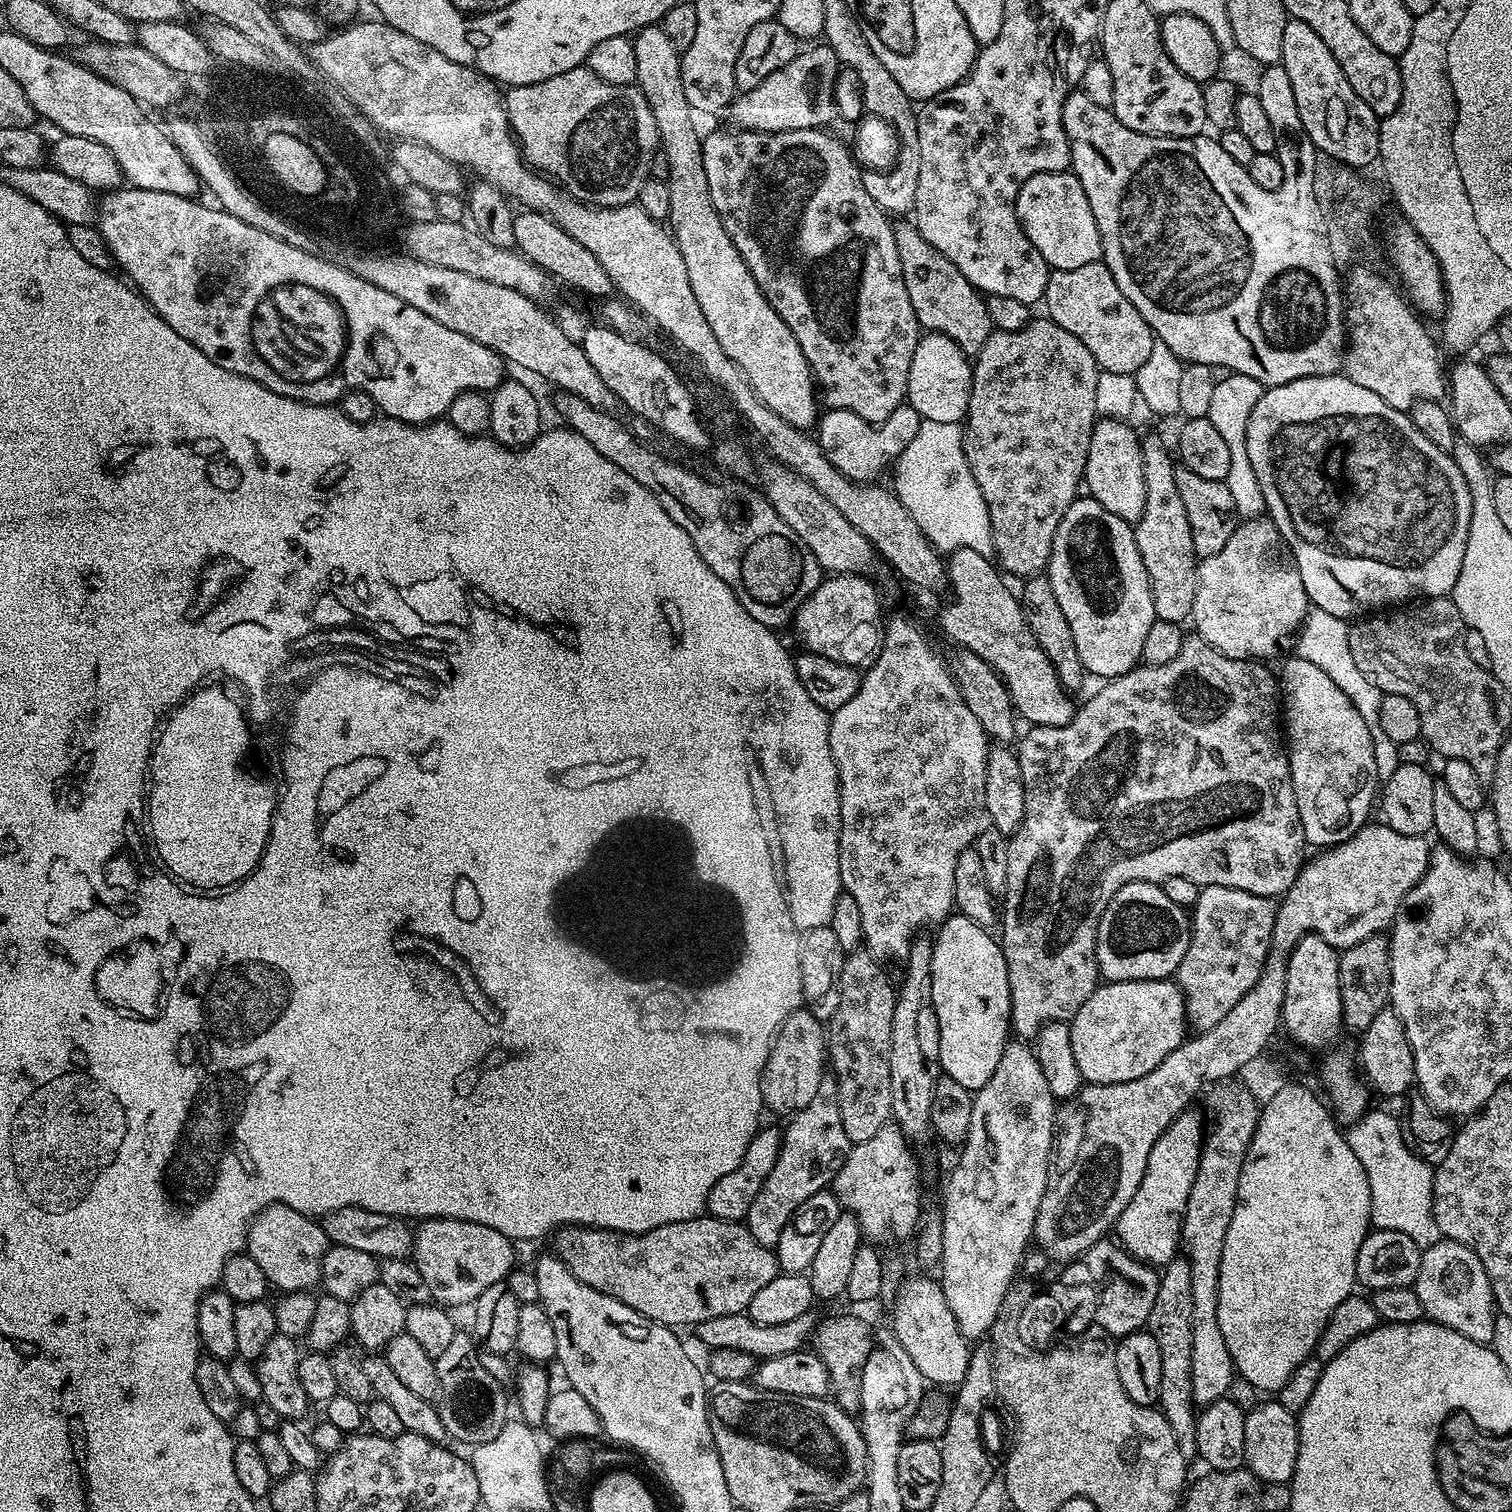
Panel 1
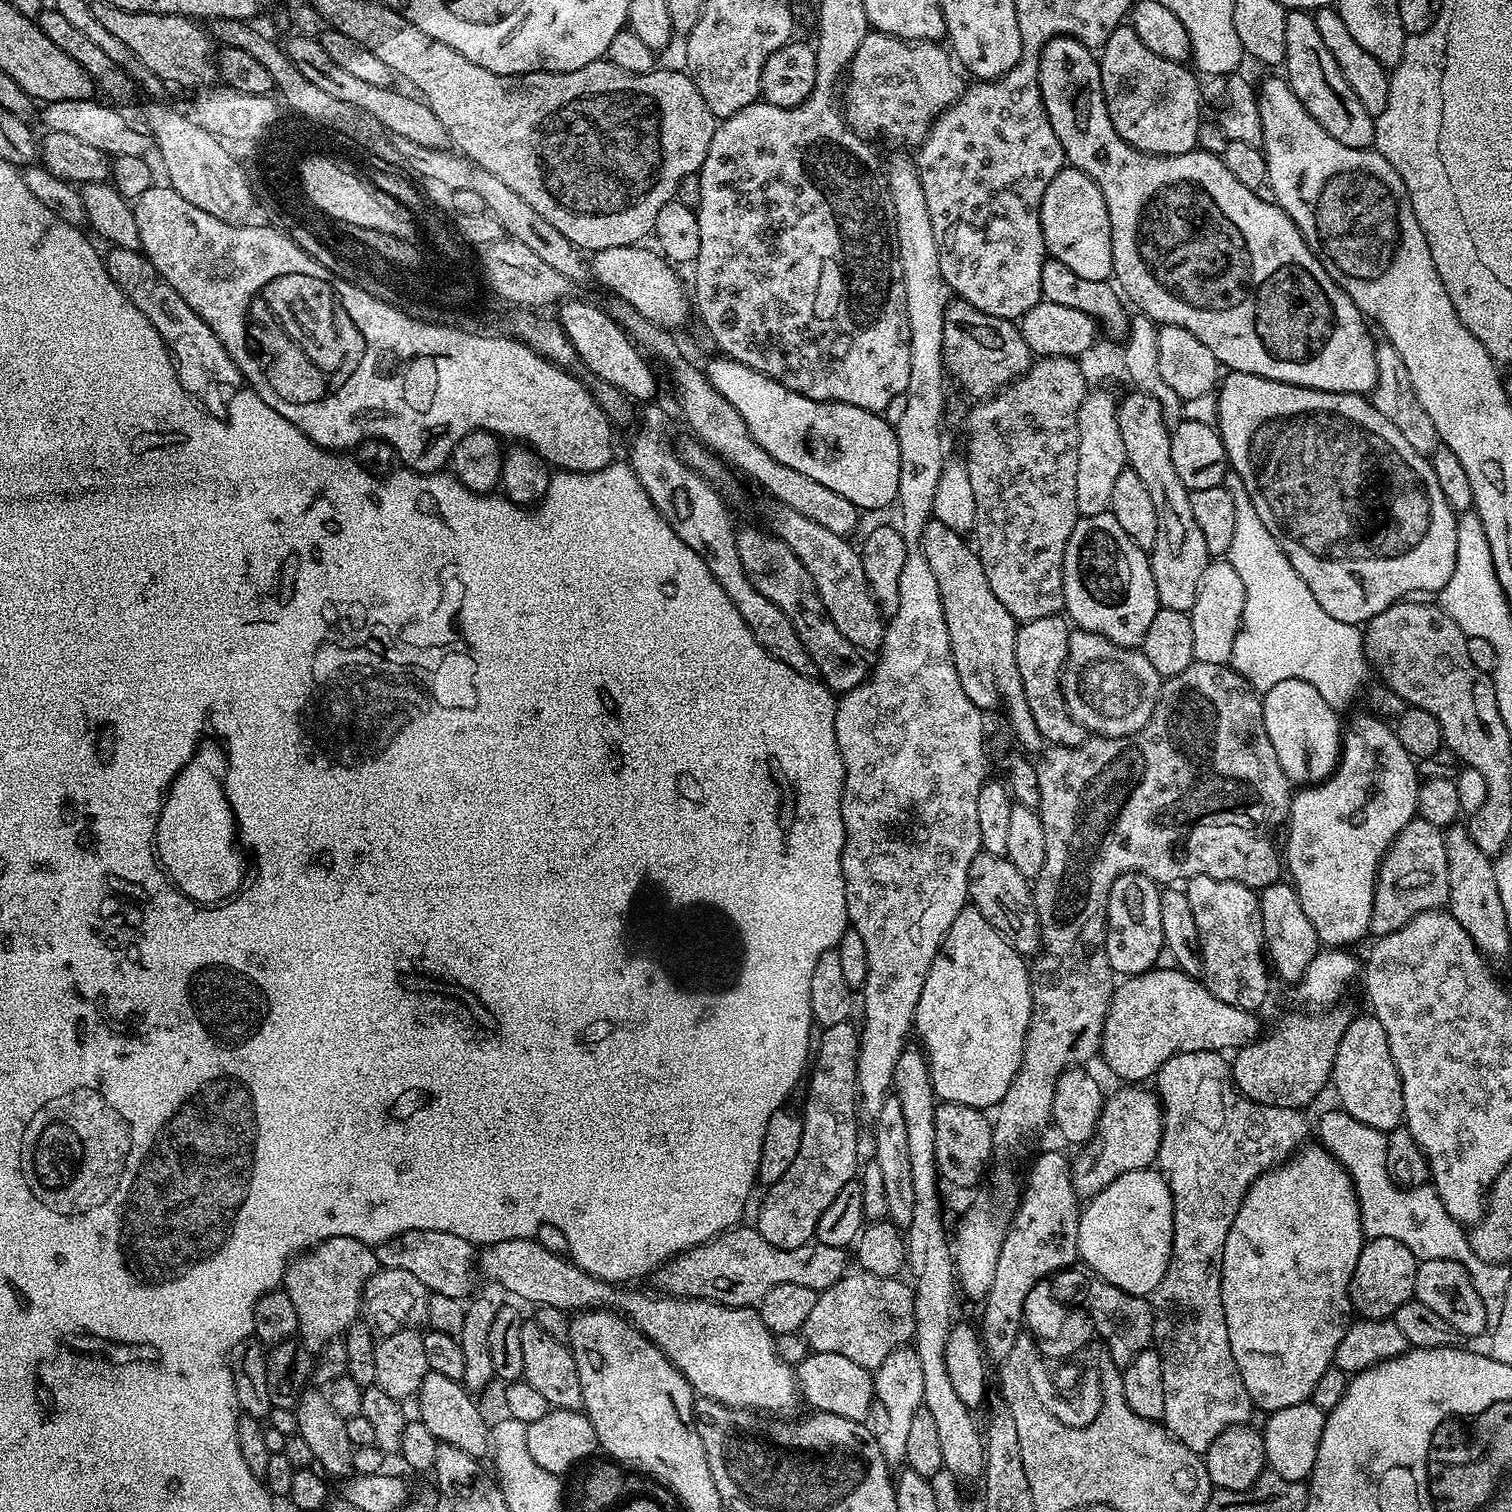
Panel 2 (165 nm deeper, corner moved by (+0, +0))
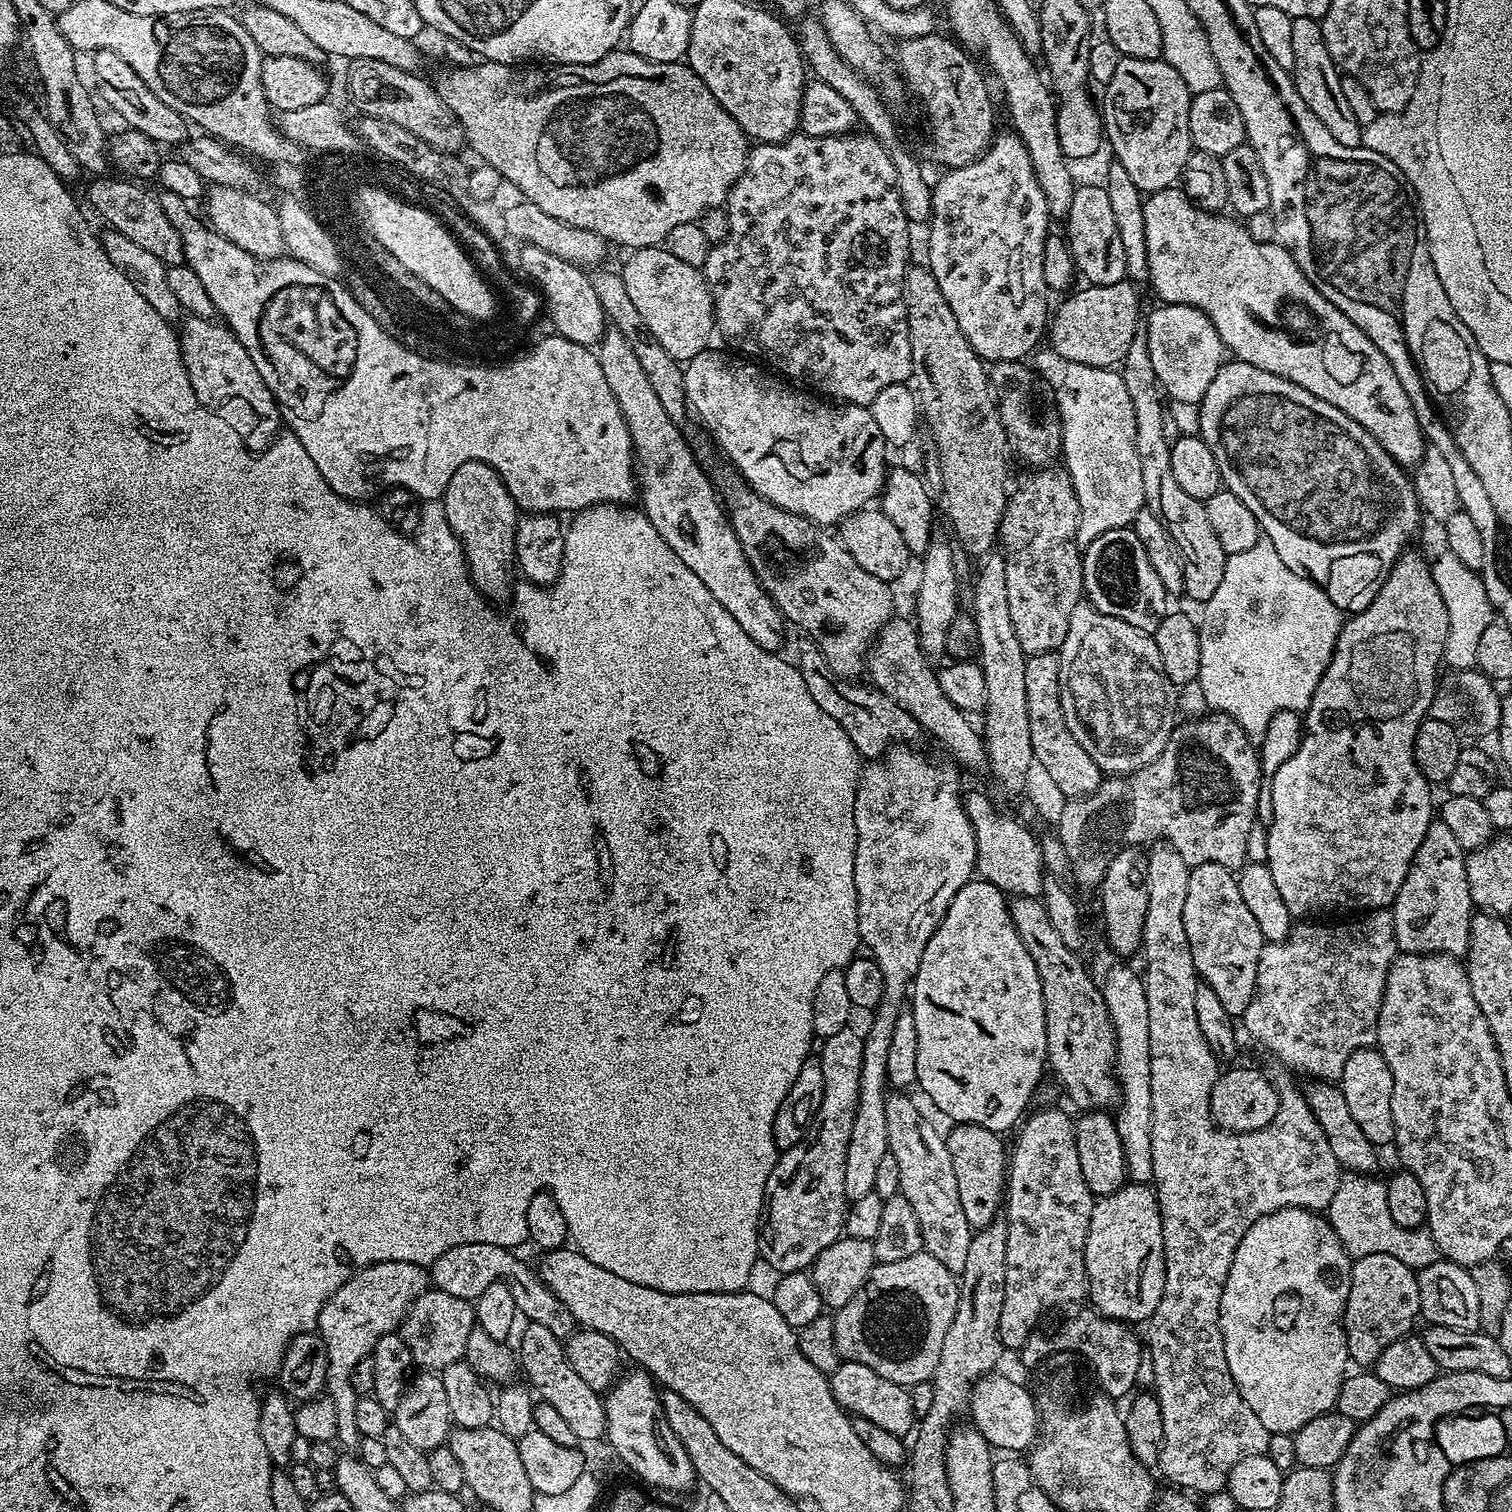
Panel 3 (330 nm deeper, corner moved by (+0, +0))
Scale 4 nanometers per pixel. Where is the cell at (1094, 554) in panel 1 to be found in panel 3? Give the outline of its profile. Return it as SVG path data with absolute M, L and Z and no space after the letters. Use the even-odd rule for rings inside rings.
M1131 527L1098 534L1098 538L1083 549L1082 559L1087 603L1093 604L1102 614L1122 618L1122 622L1130 622L1130 626L1138 630L1155 634L1158 622L1162 622L1169 611L1170 597L1158 574L1154 574L1154 566L1150 566L1150 558L1146 558L1146 550Z

